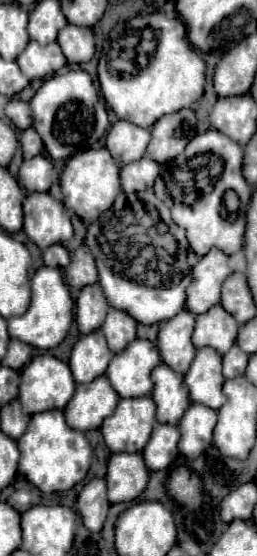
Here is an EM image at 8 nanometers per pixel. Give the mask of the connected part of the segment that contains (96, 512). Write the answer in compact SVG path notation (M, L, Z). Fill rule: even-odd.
M92 479L84 485L84 489L78 495L78 511L82 515L84 527L90 531L100 531L104 527L110 501L106 497L106 481L104 479Z

